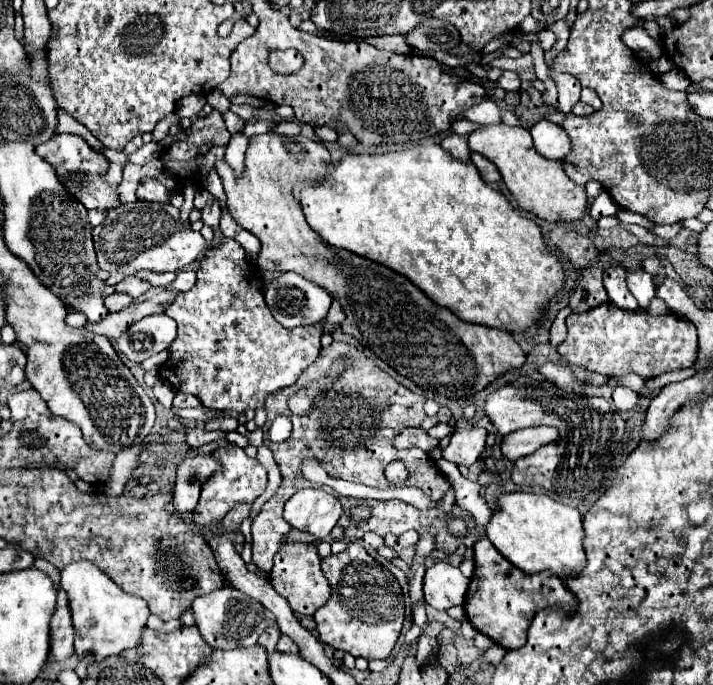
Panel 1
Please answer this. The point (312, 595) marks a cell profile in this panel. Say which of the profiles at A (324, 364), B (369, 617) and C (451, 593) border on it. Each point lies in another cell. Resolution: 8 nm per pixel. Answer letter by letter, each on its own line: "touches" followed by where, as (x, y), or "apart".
A: touches (273, 557)
B: touches (328, 585)
C: apart

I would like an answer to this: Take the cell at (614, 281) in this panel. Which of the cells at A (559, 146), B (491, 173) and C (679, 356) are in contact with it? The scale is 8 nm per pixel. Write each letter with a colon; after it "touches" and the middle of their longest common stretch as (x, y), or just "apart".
A: apart
B: apart
C: touches (622, 308)

